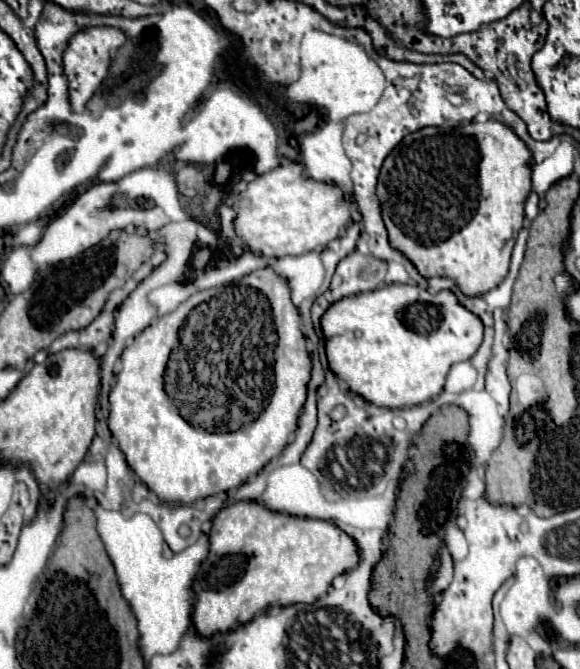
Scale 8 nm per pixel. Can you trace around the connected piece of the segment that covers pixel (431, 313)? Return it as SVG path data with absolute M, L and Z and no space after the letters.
M390 284L360 296L338 300L332 308L328 308L328 312L324 312L320 324L326 340L328 368L348 384L350 392L384 408L416 406L440 394L450 366L472 358L482 342L480 318L462 308L450 290L442 290L432 296L420 286L406 284Z

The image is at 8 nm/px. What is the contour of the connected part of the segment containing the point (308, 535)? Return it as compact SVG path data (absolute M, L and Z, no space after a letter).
M256 502L226 504L214 518L210 538L210 554L192 582L192 626L198 636L214 636L216 632L230 632L238 624L246 624L258 610L270 606L312 604L328 592L332 578L358 566L356 544L334 524L314 518L294 518L270 512Z

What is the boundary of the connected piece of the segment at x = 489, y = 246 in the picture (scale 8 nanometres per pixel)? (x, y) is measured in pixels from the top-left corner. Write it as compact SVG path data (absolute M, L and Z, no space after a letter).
M494 118L458 128L422 128L408 134L386 156L376 186L388 242L416 266L420 276L452 278L466 296L486 294L508 274L510 254L524 222L524 202L532 190L530 176L526 144Z

